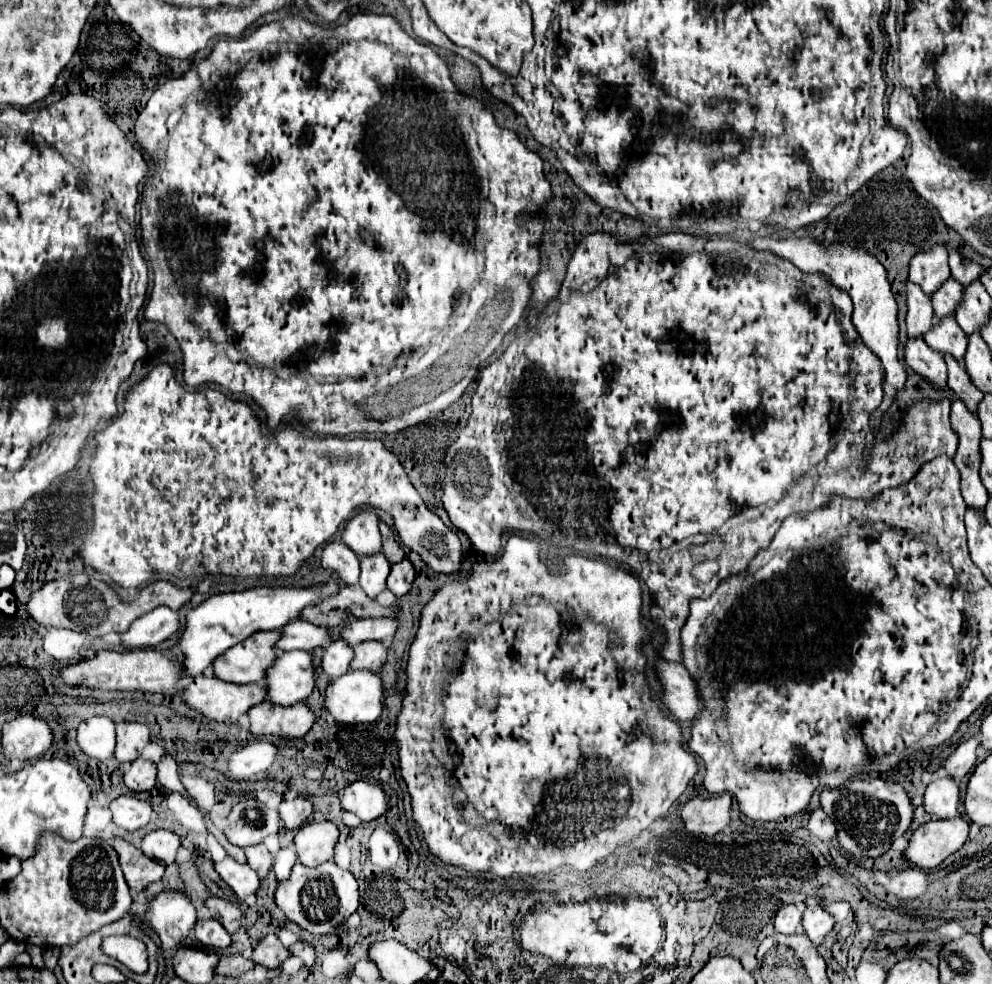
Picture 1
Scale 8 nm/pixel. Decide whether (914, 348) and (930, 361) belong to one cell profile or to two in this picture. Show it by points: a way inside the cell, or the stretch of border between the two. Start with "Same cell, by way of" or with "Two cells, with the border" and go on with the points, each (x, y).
Same cell, by way of (920, 344)

